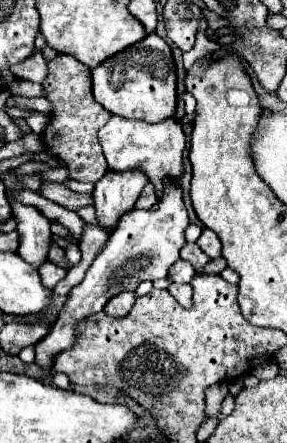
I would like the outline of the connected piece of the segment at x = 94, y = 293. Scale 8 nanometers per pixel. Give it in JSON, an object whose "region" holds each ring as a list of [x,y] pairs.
{"region":[[[175,181],[165,183],[165,193],[159,199],[159,209],[153,211],[133,209],[125,213],[115,231],[109,235],[107,243],[103,245],[103,251],[95,257],[93,265],[87,269],[85,279],[71,289],[49,335],[43,337],[39,343],[35,343],[37,355],[35,363],[43,371],[51,371],[57,353],[67,351],[67,347],[73,347],[77,339],[77,323],[81,323],[81,319],[99,313],[113,295],[121,291],[135,291],[135,287],[141,281],[155,281],[165,277],[169,267],[179,259],[179,249],[185,245],[187,225],[189,217],[181,199],[181,187]]]}

